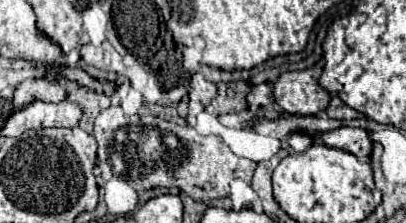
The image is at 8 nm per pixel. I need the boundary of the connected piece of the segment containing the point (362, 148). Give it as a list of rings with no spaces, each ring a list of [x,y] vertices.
[[[344,126],[344,128],[332,130],[332,132],[324,132],[324,134],[318,134],[318,136],[320,136],[320,140],[326,146],[346,150],[346,152],[354,154],[358,160],[370,156],[370,152],[372,152],[370,134],[368,134],[368,130],[362,130],[362,128]]]

